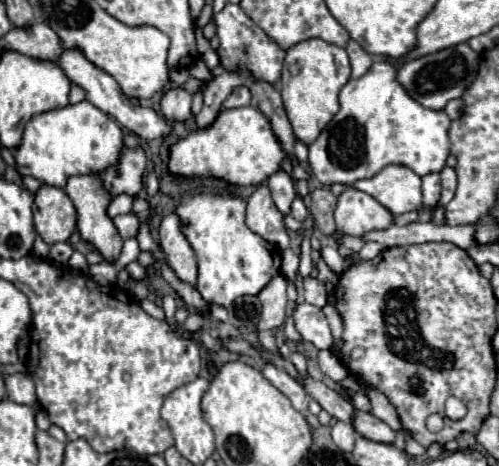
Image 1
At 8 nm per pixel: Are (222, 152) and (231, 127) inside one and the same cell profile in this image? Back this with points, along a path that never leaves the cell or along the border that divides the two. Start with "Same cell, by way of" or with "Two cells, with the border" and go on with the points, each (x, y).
Same cell, by way of (227, 140)

